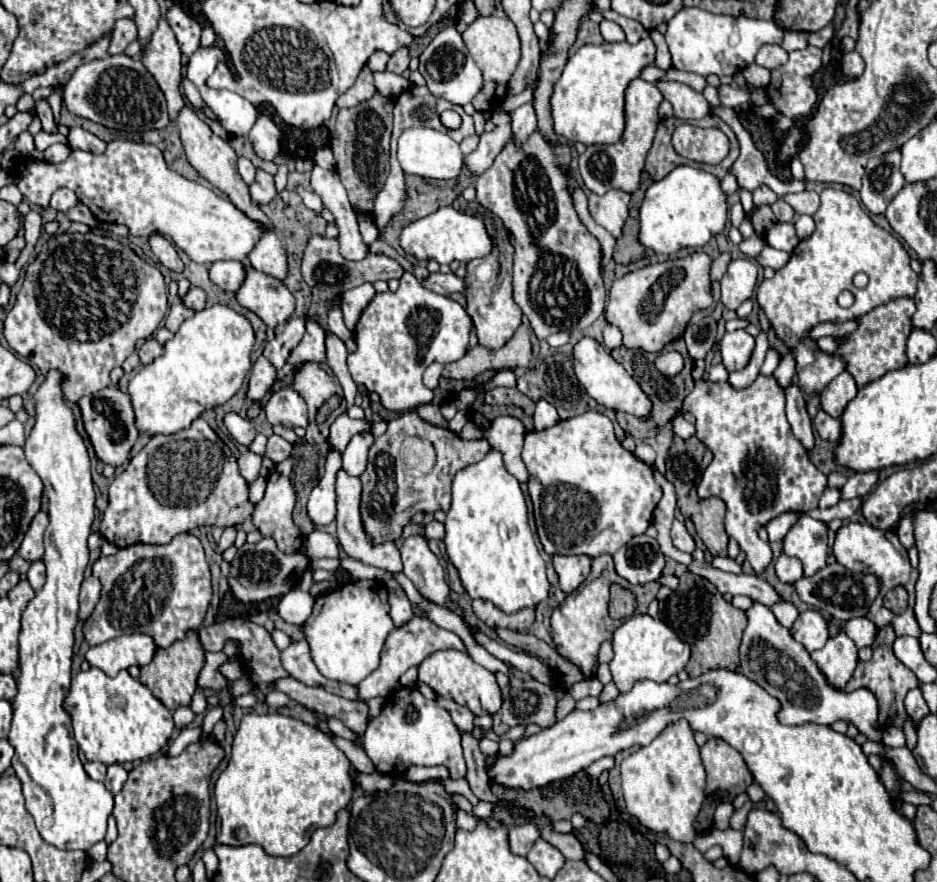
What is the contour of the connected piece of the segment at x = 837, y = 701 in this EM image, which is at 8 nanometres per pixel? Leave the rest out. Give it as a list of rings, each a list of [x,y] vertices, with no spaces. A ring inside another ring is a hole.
[[[754,605],[746,611],[746,615],[748,627],[740,645],[740,673],[758,683],[762,689],[766,689],[772,697],[780,701],[778,715],[814,715],[816,725],[830,725],[836,719],[852,721],[858,731],[864,733],[868,739],[882,739],[876,721],[876,697],[872,697],[868,689],[858,689],[850,695],[832,689],[824,681],[824,675],[816,669],[816,663],[810,659],[808,651],[794,639],[790,641],[790,631],[776,621],[776,617],[766,605]]]

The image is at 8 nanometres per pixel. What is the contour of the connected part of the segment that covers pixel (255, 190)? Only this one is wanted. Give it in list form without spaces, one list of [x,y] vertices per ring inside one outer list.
[[[258,169],[254,183],[250,185],[250,195],[258,205],[270,205],[276,197],[274,189],[274,177],[262,169]]]

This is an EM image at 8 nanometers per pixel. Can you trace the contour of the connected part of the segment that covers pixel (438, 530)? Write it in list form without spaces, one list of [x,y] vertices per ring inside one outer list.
[[[436,519],[430,521],[428,525],[424,525],[424,537],[426,539],[442,539],[444,537],[444,525],[438,523]]]

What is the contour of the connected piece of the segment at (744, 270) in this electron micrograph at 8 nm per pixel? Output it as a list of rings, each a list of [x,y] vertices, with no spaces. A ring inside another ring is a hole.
[[[734,259],[730,265],[728,265],[728,271],[724,273],[722,277],[722,303],[728,307],[728,309],[738,309],[742,305],[742,301],[750,299],[752,293],[754,293],[754,287],[756,287],[756,263],[752,263],[752,259]]]

